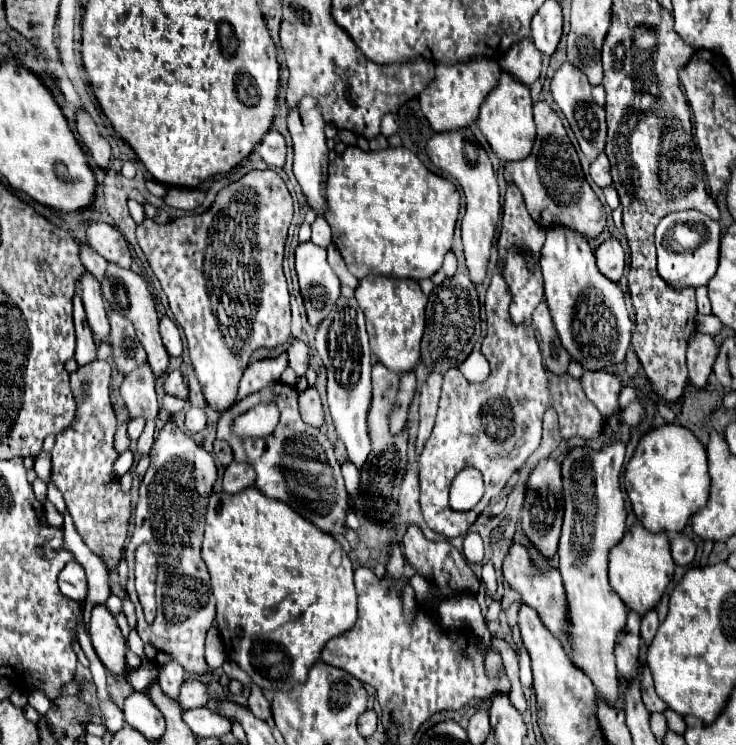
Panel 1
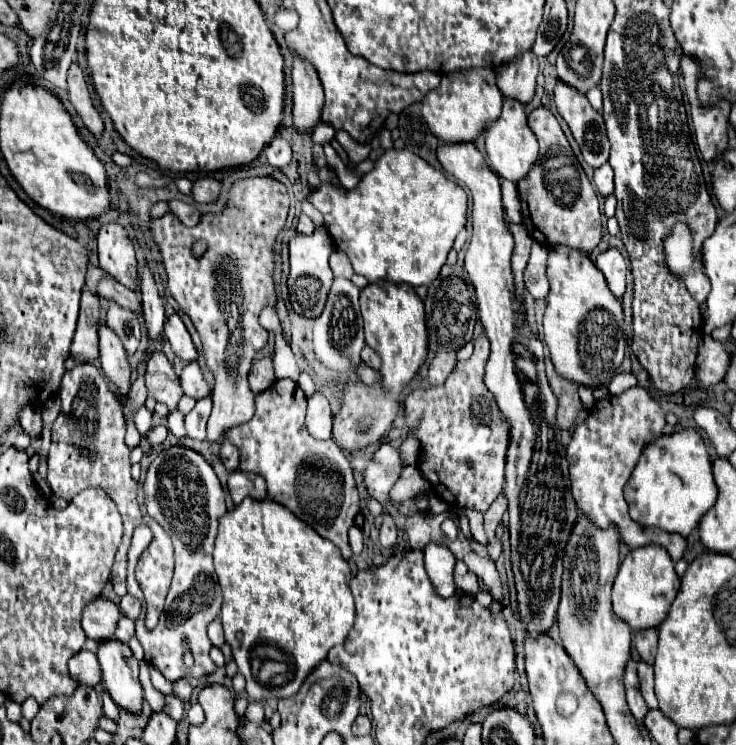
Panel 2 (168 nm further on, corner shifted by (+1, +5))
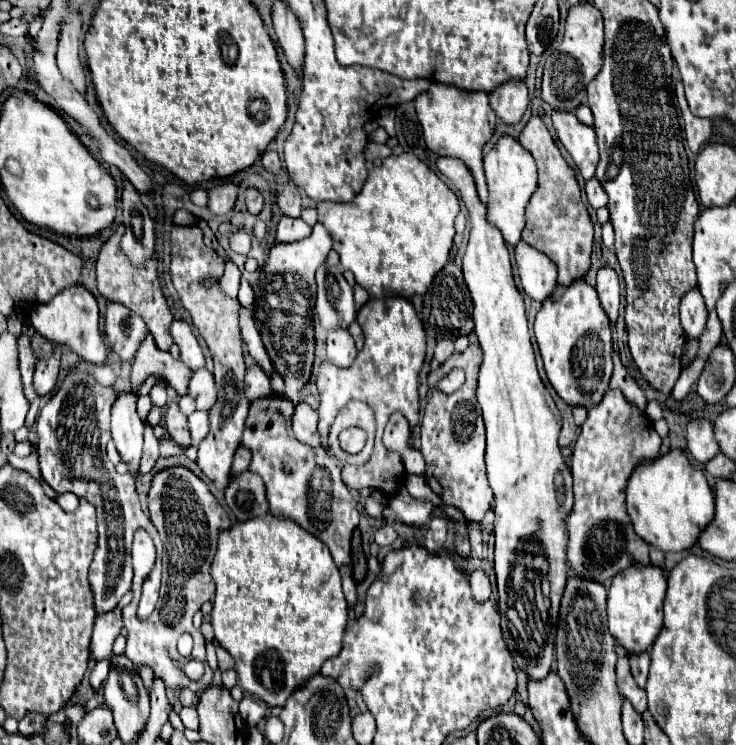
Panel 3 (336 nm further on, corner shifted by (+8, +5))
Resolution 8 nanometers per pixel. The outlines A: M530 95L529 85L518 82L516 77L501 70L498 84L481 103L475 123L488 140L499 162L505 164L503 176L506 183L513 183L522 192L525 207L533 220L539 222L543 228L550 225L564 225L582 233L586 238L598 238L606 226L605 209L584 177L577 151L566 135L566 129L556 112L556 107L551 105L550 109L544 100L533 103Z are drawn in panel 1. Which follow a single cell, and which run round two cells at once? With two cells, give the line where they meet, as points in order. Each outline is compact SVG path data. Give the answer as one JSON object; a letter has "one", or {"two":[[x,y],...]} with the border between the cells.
{"A":{"two":[[533,103],[535,137],[531,149],[524,158],[505,164]]}}

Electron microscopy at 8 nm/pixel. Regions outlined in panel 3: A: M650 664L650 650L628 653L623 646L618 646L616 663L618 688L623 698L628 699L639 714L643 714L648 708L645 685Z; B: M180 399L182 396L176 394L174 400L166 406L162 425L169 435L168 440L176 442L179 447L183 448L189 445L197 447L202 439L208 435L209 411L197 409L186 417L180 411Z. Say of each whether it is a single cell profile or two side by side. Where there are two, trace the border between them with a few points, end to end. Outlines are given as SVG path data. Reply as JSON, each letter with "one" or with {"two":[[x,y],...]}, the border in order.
{"A":{"two":[[629,653],[627,658],[631,676],[644,689]]},"B":{"two":[[187,417],[187,429],[192,444]]}}

